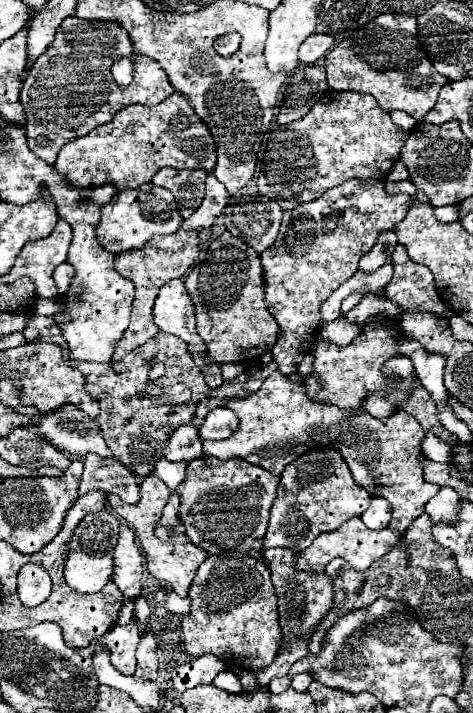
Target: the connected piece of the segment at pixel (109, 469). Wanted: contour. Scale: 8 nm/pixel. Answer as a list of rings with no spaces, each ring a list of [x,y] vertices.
[[[87,454],[77,492],[83,496],[87,490],[105,490],[121,496],[129,504],[135,504],[139,500],[139,478],[115,458]]]

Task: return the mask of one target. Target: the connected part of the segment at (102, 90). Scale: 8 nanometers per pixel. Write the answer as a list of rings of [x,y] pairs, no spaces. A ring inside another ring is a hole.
[[[69,16],[59,26],[51,48],[39,56],[23,82],[21,104],[27,114],[27,144],[37,158],[53,166],[63,144],[107,124],[121,108],[129,104],[159,104],[173,92],[165,70],[155,60],[135,54],[131,38],[121,24]],[[119,56],[135,56],[137,68],[129,86],[117,86],[111,76],[111,64]]]

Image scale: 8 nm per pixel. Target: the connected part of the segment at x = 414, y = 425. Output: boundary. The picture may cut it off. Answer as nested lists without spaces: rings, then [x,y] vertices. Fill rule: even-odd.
[[[279,370],[263,382],[259,392],[227,400],[225,406],[239,416],[239,428],[227,440],[203,442],[203,454],[207,456],[215,456],[219,460],[243,458],[279,476],[299,454],[311,450],[313,446],[333,444],[349,464],[355,482],[361,484],[371,496],[383,496],[389,500],[392,508],[389,528],[399,532],[405,532],[407,526],[423,514],[423,506],[439,492],[437,484],[425,482],[423,468],[417,462],[423,428],[403,410],[383,422],[377,422],[369,430],[369,412],[347,412],[331,404],[317,404],[305,396],[303,382],[291,382]],[[369,476],[377,482],[369,482]]]

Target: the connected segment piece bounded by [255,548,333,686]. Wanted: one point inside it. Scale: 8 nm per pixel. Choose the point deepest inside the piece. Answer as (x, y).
(304, 598)

